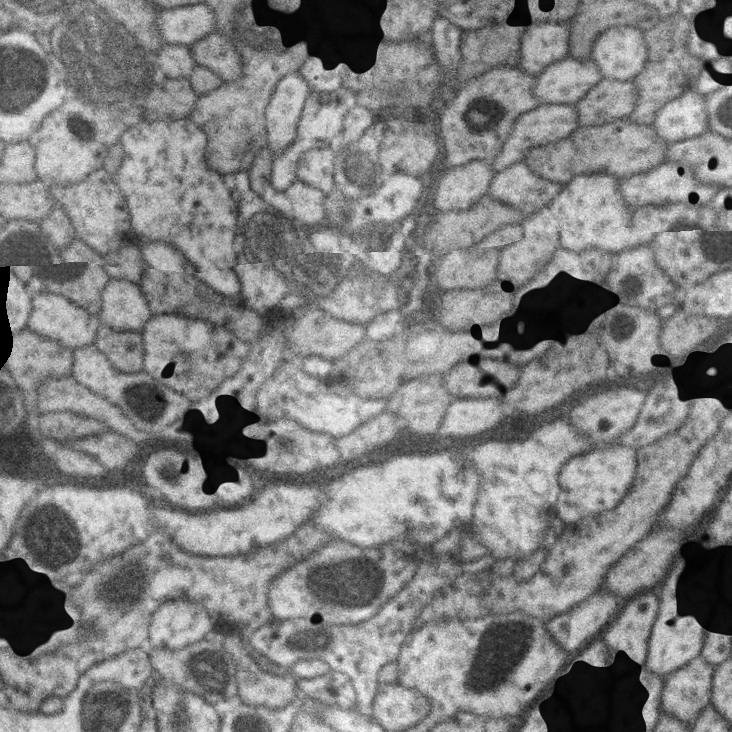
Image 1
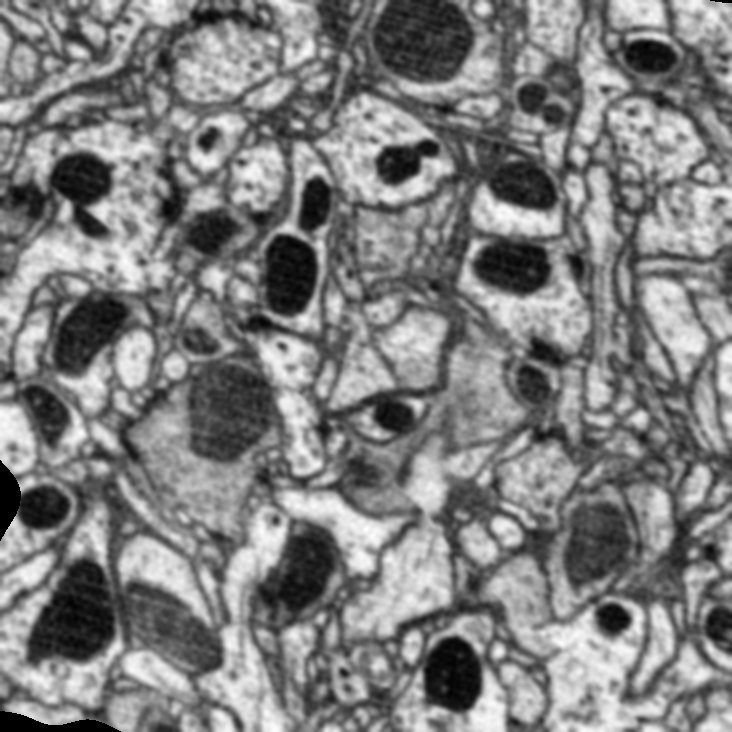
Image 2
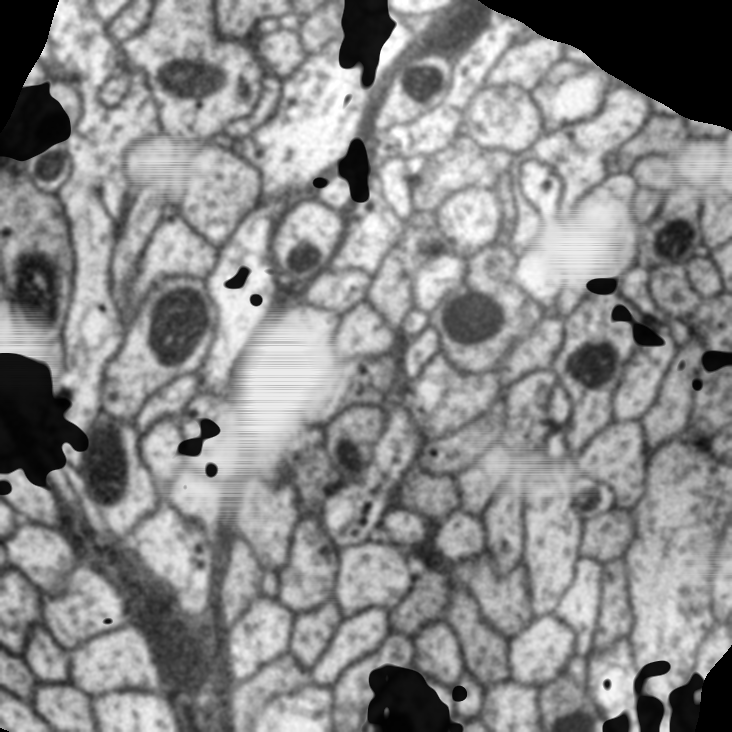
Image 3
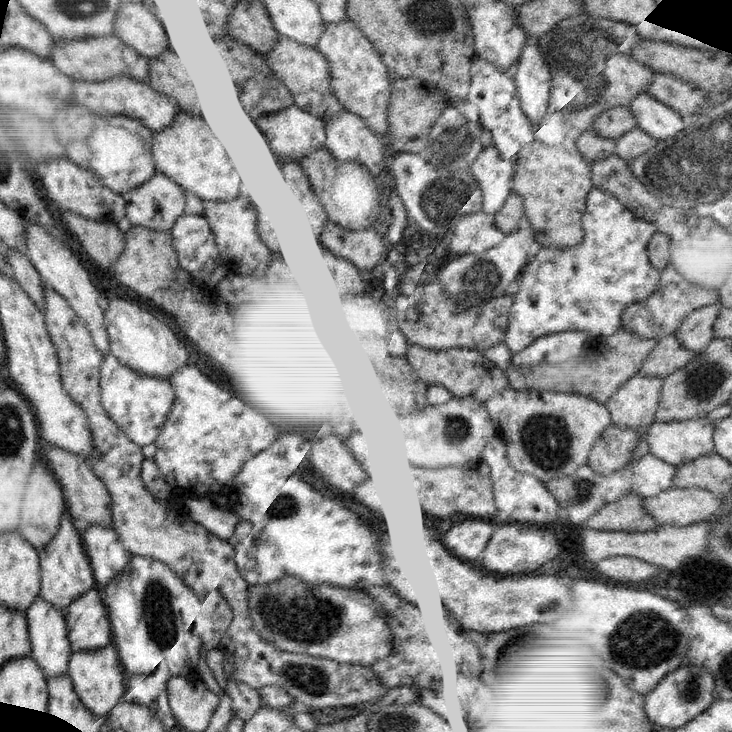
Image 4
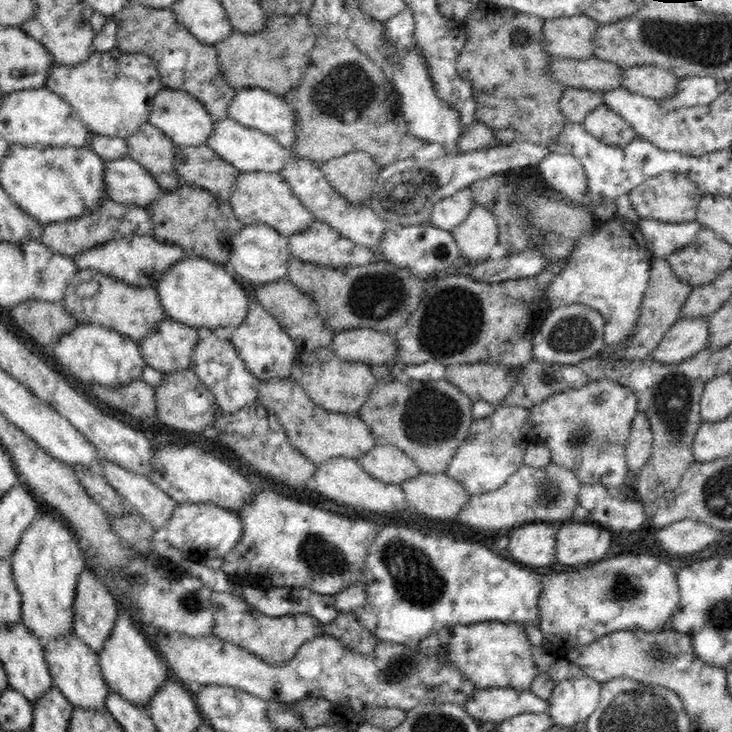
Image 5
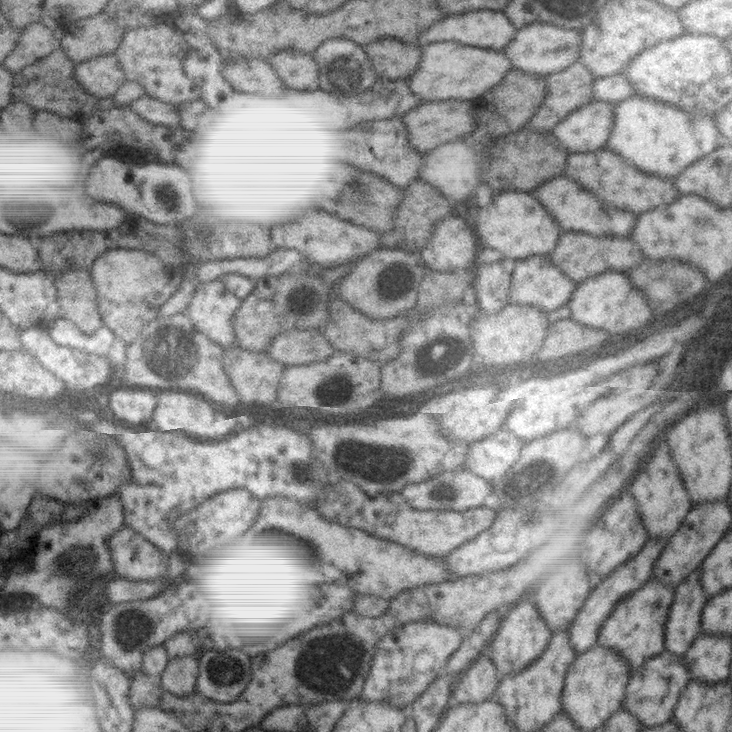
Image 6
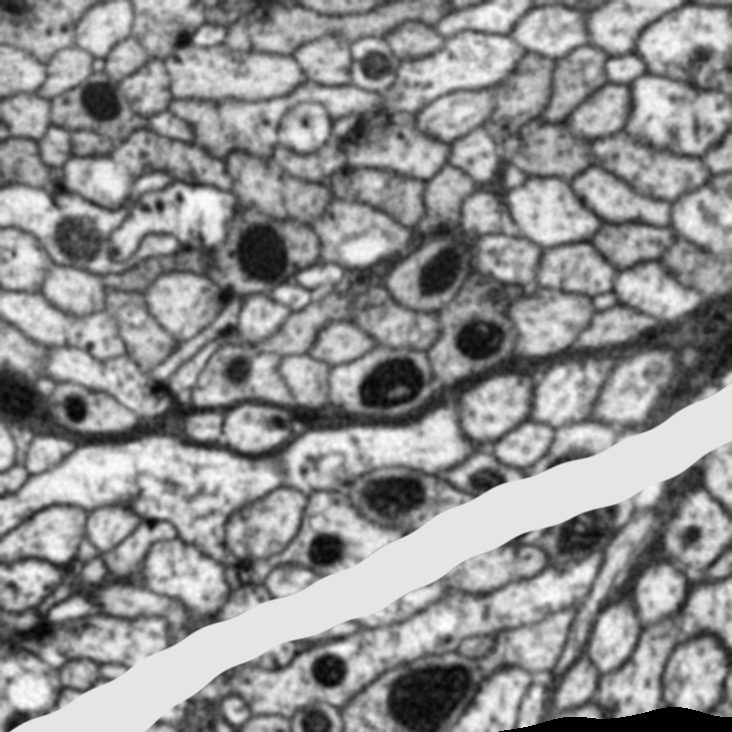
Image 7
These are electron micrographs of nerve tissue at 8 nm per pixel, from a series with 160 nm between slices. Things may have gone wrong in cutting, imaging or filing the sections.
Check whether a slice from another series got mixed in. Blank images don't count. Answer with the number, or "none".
2

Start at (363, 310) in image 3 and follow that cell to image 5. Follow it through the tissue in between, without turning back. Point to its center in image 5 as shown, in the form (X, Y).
(386, 464)

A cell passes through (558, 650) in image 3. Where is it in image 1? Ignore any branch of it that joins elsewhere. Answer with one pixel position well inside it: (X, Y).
(621, 54)

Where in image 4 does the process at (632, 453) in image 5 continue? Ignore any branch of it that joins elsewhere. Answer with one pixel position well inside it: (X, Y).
(615, 447)

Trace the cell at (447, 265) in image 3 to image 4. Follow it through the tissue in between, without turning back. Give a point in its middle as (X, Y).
(457, 432)

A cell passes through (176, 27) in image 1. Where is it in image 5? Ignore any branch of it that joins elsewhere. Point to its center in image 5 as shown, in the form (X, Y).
(694, 132)

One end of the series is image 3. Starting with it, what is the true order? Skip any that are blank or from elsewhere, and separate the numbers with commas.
3, 7, 6, 5, 4, 1

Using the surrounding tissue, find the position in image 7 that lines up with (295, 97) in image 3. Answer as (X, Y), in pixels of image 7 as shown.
(141, 505)

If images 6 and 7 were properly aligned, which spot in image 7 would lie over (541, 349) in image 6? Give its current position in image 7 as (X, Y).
(599, 325)

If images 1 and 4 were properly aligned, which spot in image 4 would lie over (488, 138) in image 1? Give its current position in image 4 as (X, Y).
(338, 82)

